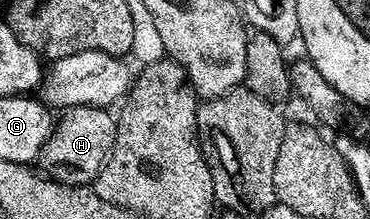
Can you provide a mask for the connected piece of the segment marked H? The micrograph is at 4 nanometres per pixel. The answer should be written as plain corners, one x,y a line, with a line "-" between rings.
73,106
63,114
64,119
59,119
52,138
44,145
43,169
49,178
58,179
64,186
92,186
116,146
117,119
99,106

